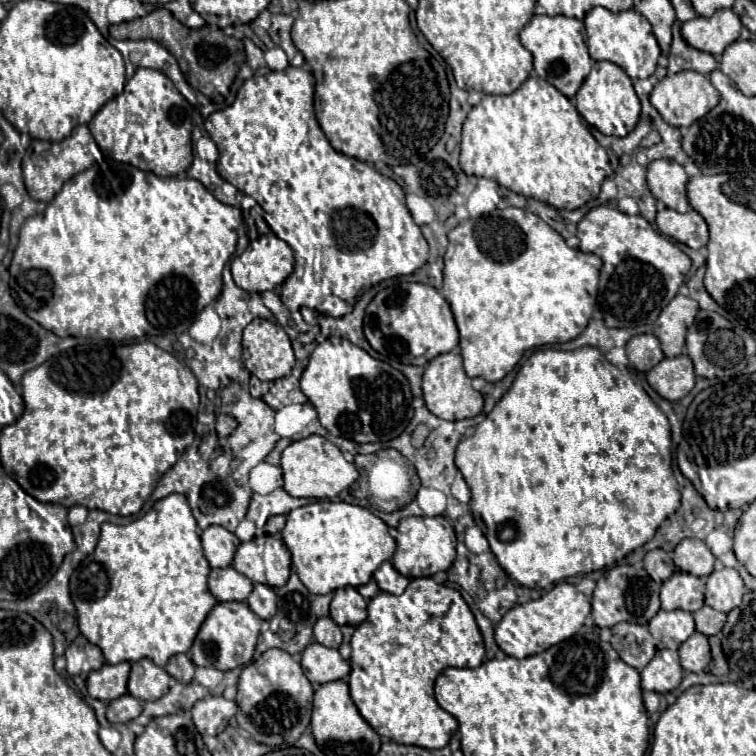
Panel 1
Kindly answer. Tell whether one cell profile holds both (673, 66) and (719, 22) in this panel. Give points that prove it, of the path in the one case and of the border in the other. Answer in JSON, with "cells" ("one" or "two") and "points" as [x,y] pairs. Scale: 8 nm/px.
{"cells":"two","points":[[682,23],[681,32],[683,38],[693,48],[698,48],[703,52],[708,52],[709,54],[712,54],[714,57],[719,58]]}

